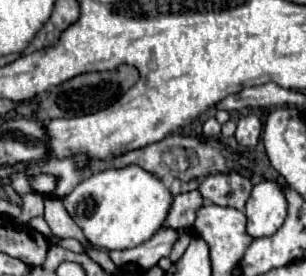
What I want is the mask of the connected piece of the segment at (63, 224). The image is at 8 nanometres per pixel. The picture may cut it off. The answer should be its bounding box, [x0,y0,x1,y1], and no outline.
[44,198,86,244]

